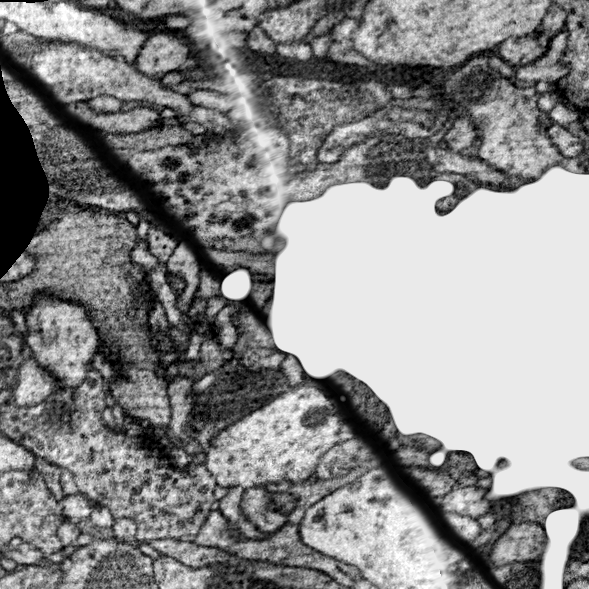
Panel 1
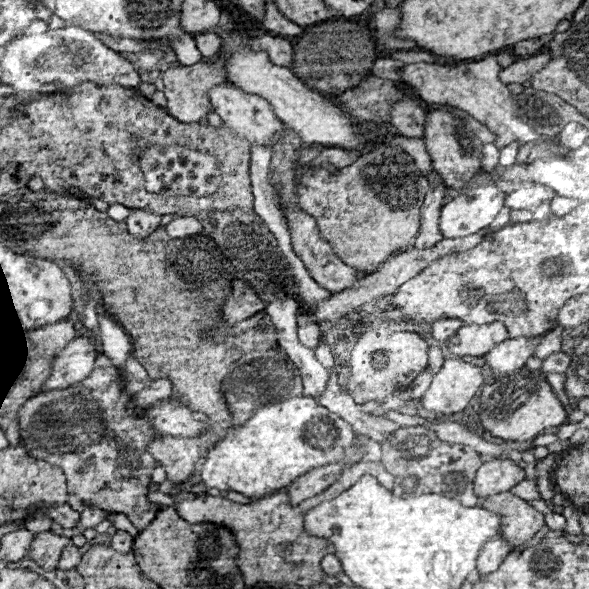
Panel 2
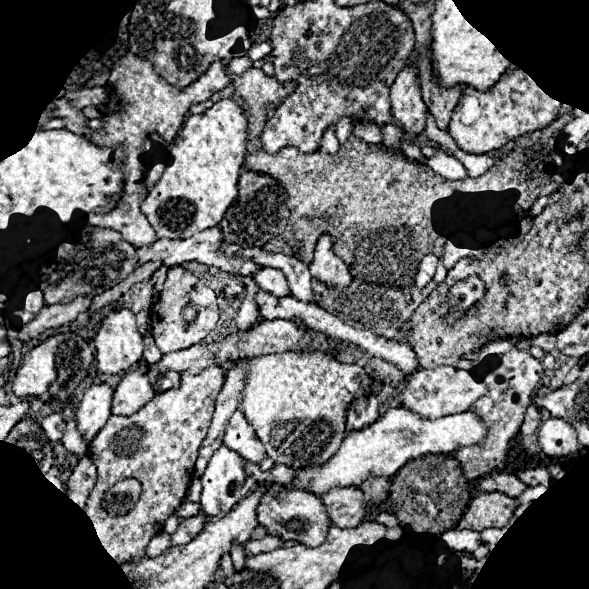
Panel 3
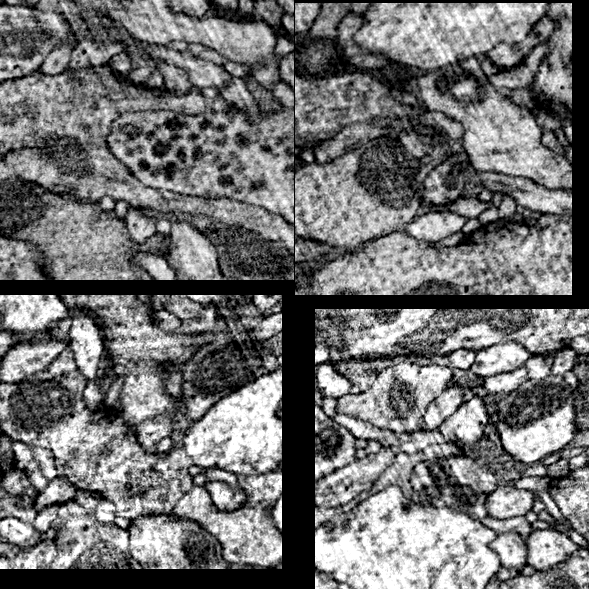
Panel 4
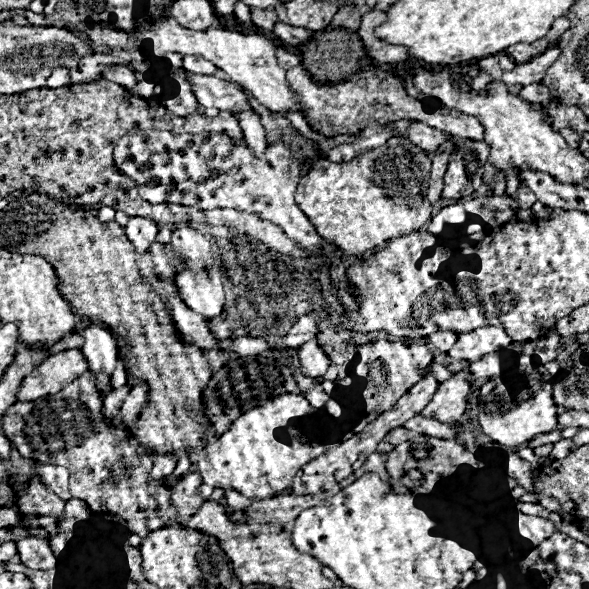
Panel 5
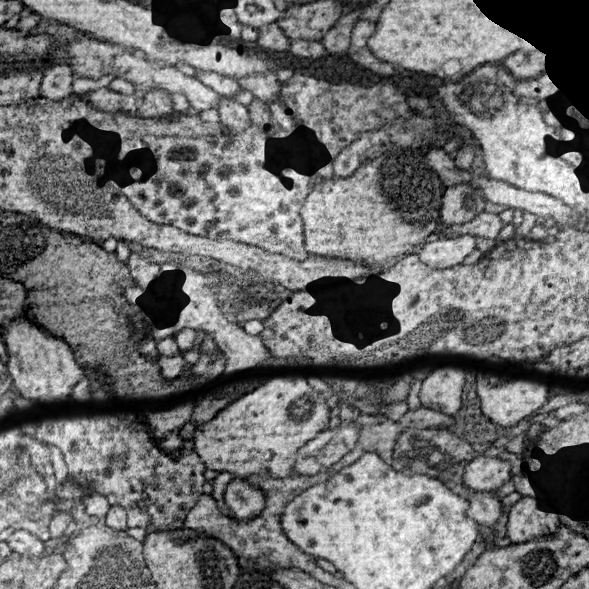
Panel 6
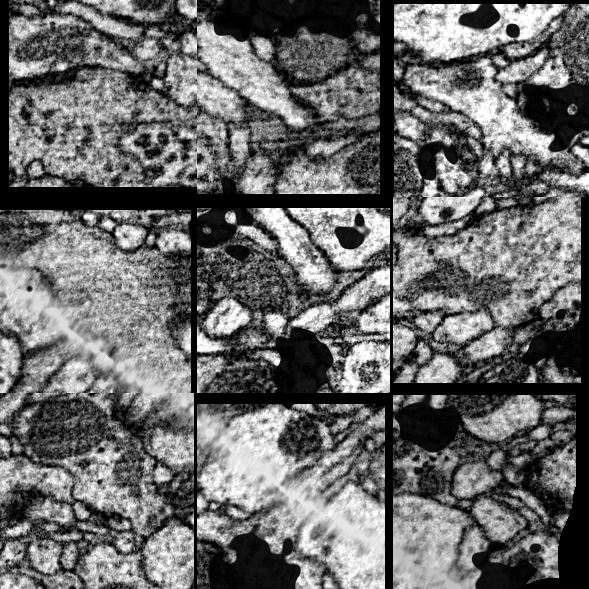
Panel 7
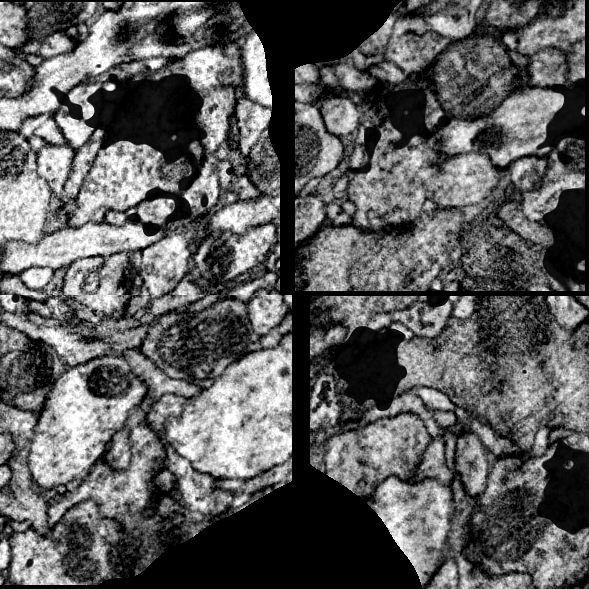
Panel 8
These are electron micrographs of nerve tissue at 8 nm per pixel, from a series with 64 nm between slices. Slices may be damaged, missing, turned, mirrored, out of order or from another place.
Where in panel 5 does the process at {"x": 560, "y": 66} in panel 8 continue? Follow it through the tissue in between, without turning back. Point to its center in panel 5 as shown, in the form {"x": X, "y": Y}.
{"x": 430, "y": 138}

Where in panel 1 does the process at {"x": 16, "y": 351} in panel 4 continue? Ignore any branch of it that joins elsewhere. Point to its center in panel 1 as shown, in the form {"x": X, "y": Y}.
{"x": 32, "y": 386}

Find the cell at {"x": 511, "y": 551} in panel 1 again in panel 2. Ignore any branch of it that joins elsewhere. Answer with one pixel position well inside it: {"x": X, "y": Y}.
{"x": 520, "y": 522}

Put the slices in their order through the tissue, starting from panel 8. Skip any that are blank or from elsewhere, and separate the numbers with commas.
8, 3, 2, 7, 5, 4, 6, 1

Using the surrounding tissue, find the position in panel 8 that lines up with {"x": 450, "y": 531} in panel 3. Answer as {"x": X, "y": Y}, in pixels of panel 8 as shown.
{"x": 457, "y": 39}

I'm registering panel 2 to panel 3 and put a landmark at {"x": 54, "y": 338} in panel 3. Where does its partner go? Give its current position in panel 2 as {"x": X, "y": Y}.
{"x": 499, "y": 428}

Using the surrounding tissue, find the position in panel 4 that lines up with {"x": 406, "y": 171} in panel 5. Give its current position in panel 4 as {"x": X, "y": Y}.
{"x": 388, "y": 173}

